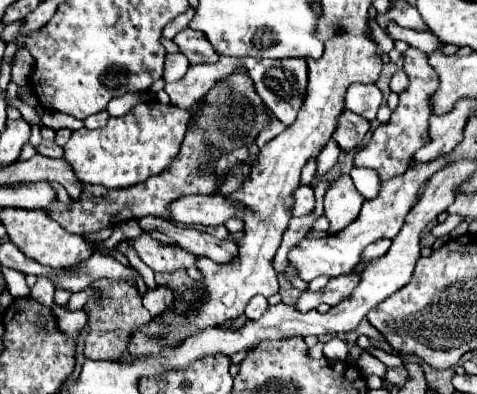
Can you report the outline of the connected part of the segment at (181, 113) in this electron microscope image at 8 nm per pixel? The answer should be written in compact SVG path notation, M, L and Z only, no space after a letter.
M158 100L140 102L124 116L110 118L104 128L76 130L64 146L64 160L70 160L74 174L84 184L100 184L114 190L130 188L172 166L174 158L180 154L188 120L188 110L180 110L172 104L166 106Z

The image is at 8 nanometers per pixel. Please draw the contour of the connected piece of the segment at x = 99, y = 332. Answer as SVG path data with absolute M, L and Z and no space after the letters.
M128 282L114 284L110 290L104 290L102 294L96 294L92 300L86 302L86 310L90 312L90 318L88 318L90 332L86 336L84 354L90 360L112 360L112 362L118 362L122 358L124 350L128 350L128 344L132 340L134 330L140 328L142 324L148 326L148 322L152 320L152 316L142 306L142 296Z

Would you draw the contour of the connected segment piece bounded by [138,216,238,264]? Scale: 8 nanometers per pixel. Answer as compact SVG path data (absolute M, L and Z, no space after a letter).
M146 216L146 218L138 220L138 224L142 226L144 232L152 232L152 230L164 232L182 248L194 252L196 256L206 256L216 264L230 264L238 256L238 246L234 242L218 240L212 234L198 230L198 228L178 228L172 222L162 220L162 218L154 218L154 216Z

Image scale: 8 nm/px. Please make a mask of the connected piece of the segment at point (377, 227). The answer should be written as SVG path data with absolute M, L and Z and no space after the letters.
M450 154L446 156L440 156L432 162L422 162L422 164L416 164L412 168L406 170L406 174L394 178L394 180L386 180L382 184L382 192L374 198L374 200L368 200L358 218L354 220L354 224L350 224L350 228L346 228L346 232L338 232L338 236L324 236L324 238L314 238L314 240L308 240L304 238L296 248L290 250L288 254L288 260L292 266L296 266L300 278L304 282L310 282L312 278L316 276L344 276L344 274L350 274L362 260L362 252L368 244L380 240L380 238L394 238L400 230L402 230L402 224L410 212L410 208L414 208L416 200L418 200L418 190L420 186L434 174L438 172L440 168L444 168L444 164L448 164L450 160Z

